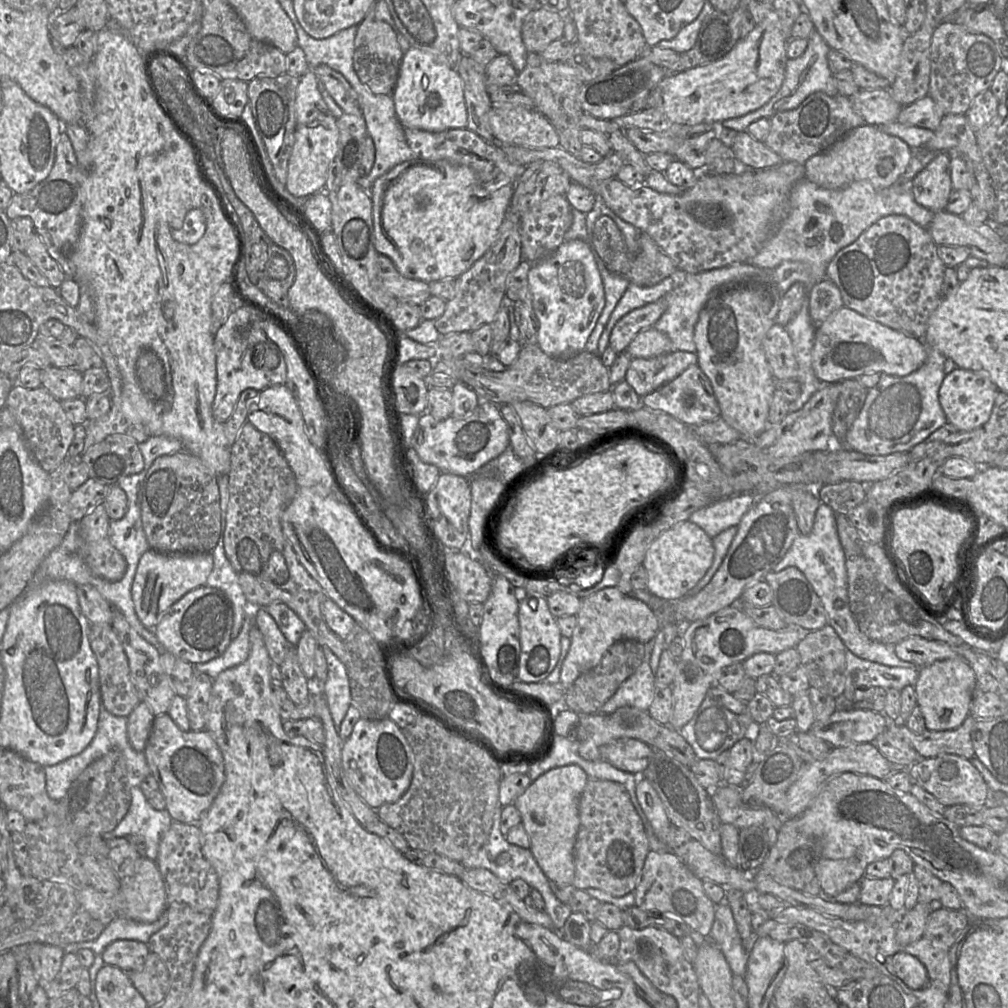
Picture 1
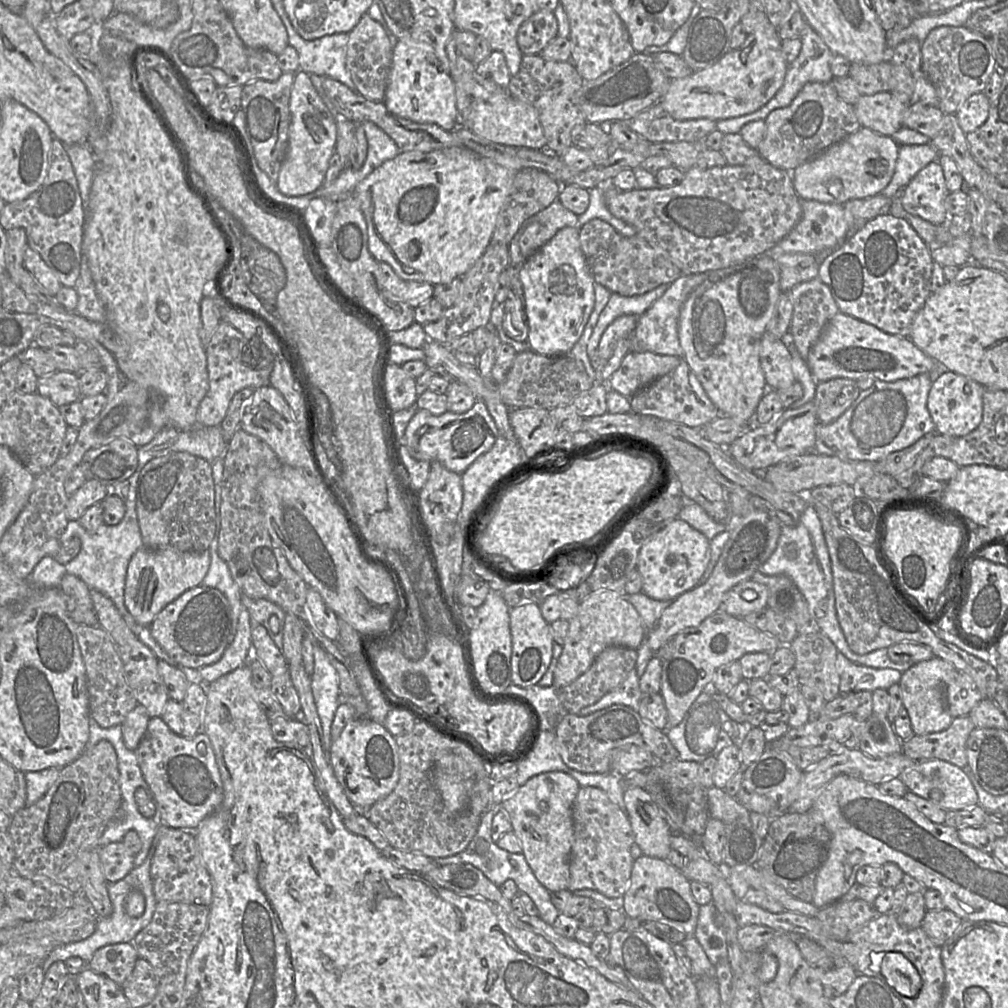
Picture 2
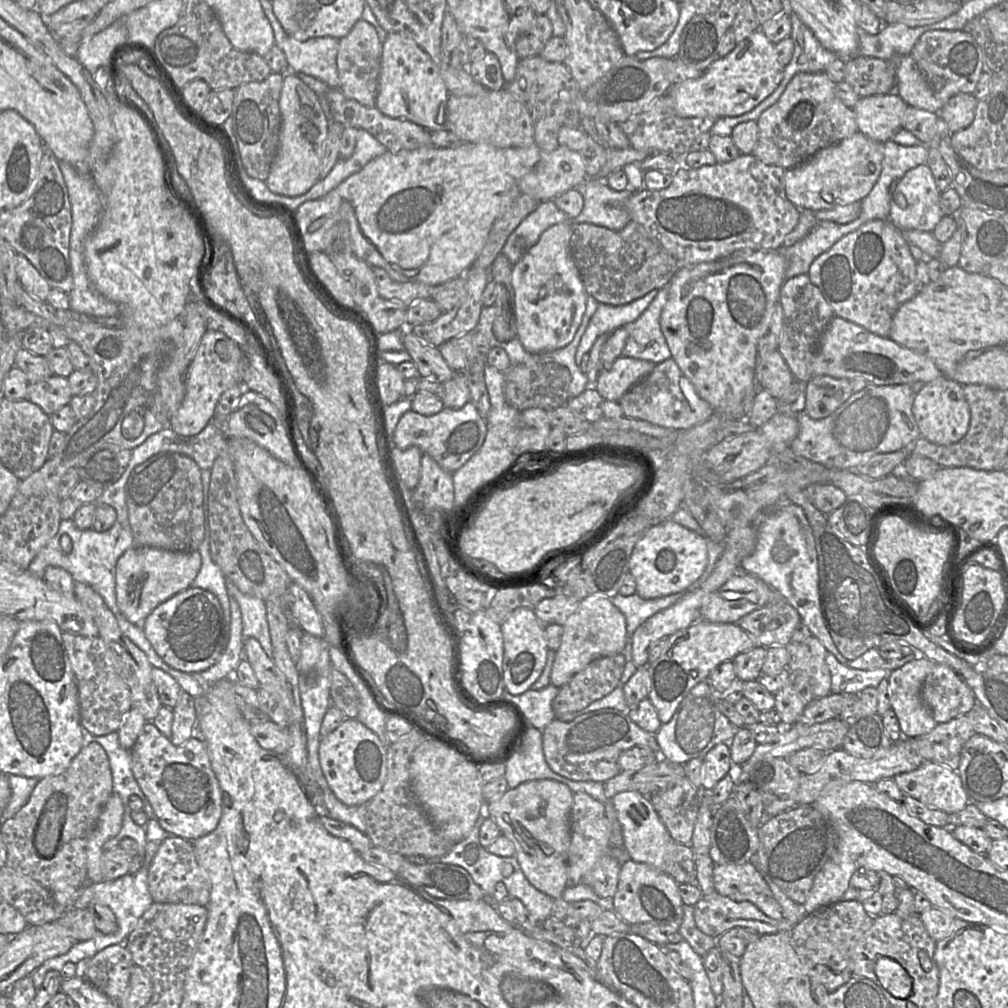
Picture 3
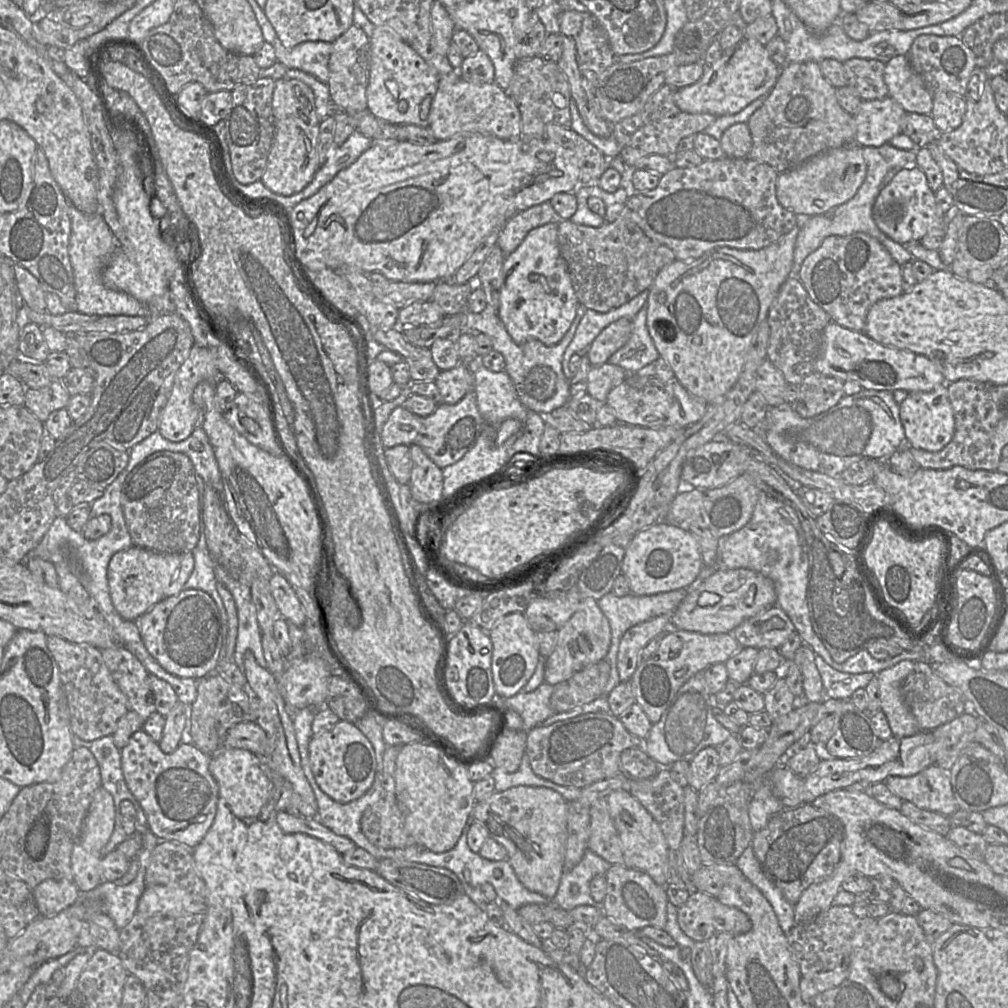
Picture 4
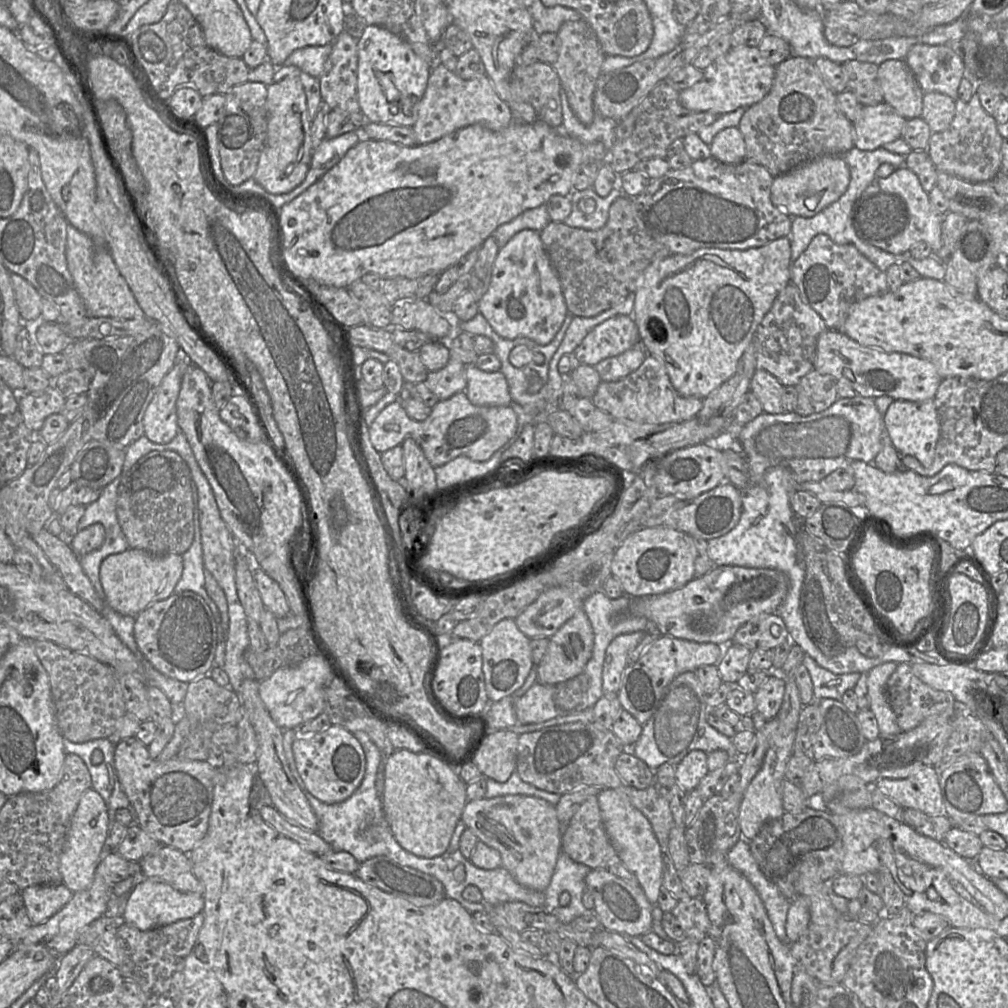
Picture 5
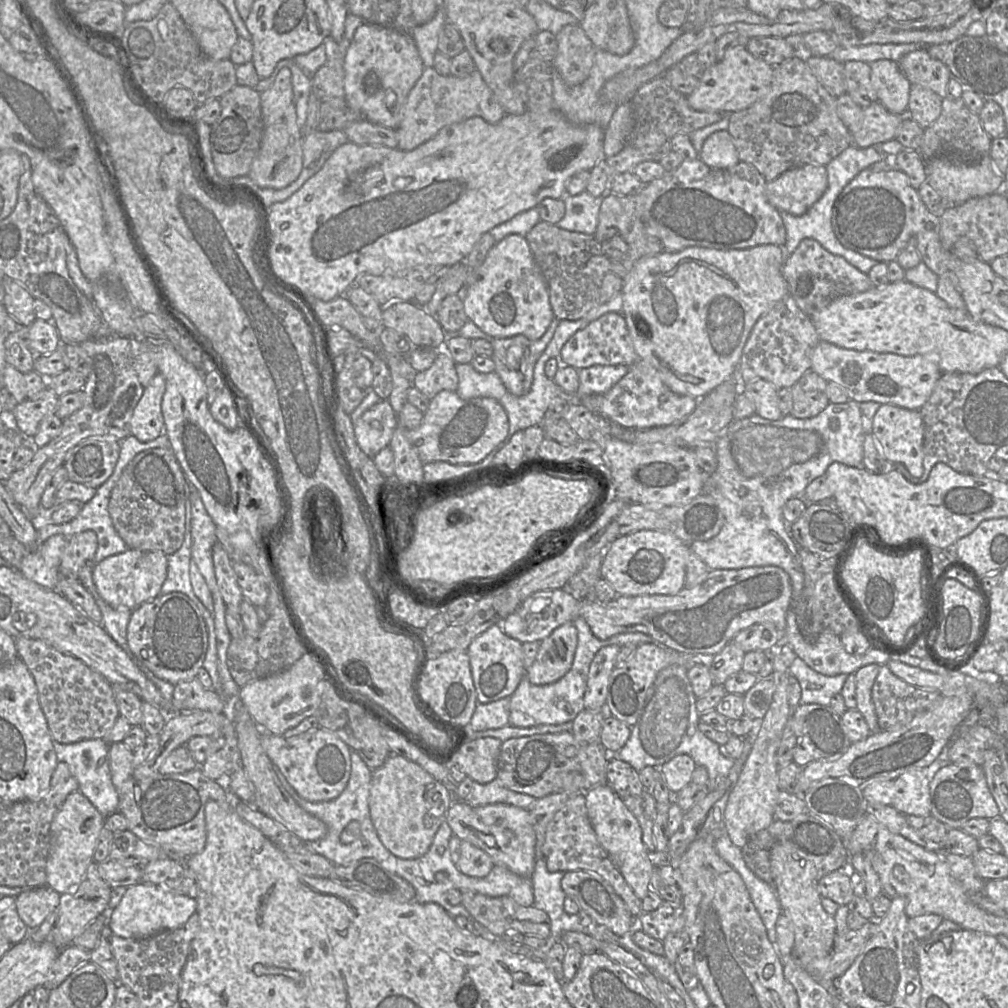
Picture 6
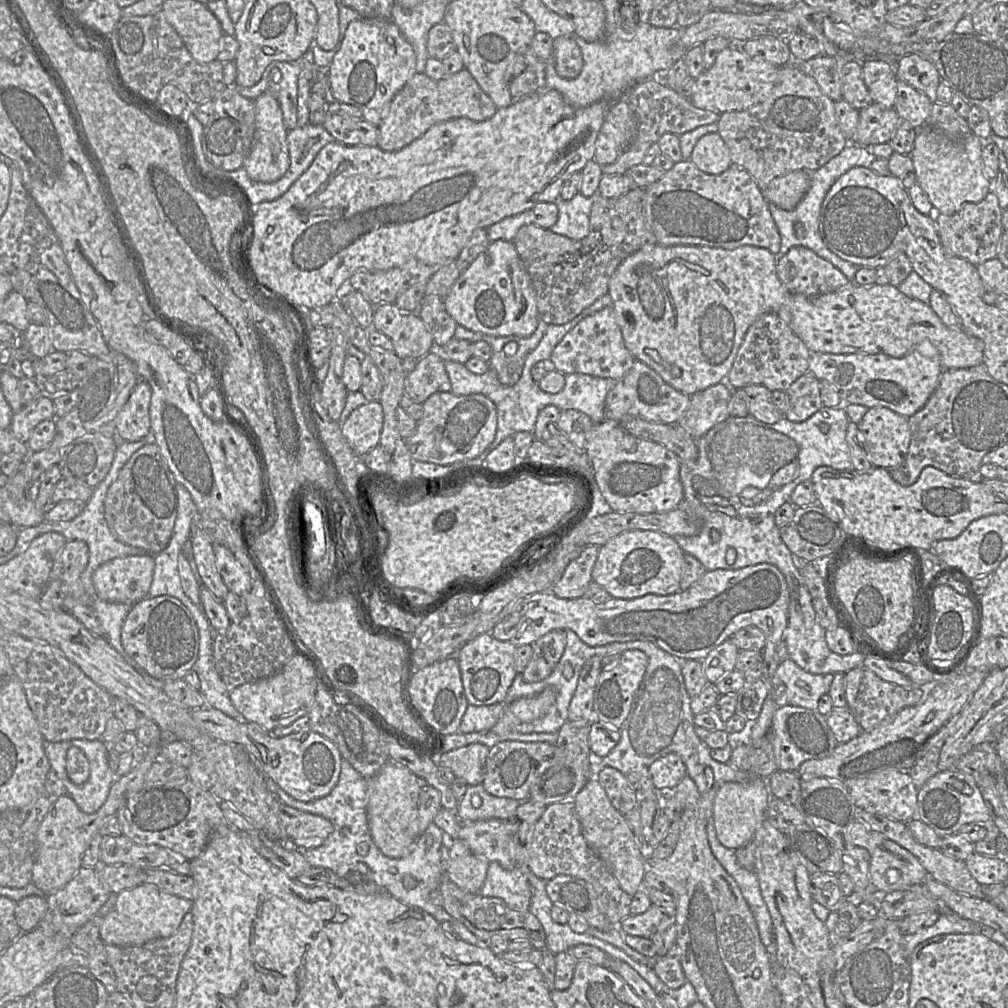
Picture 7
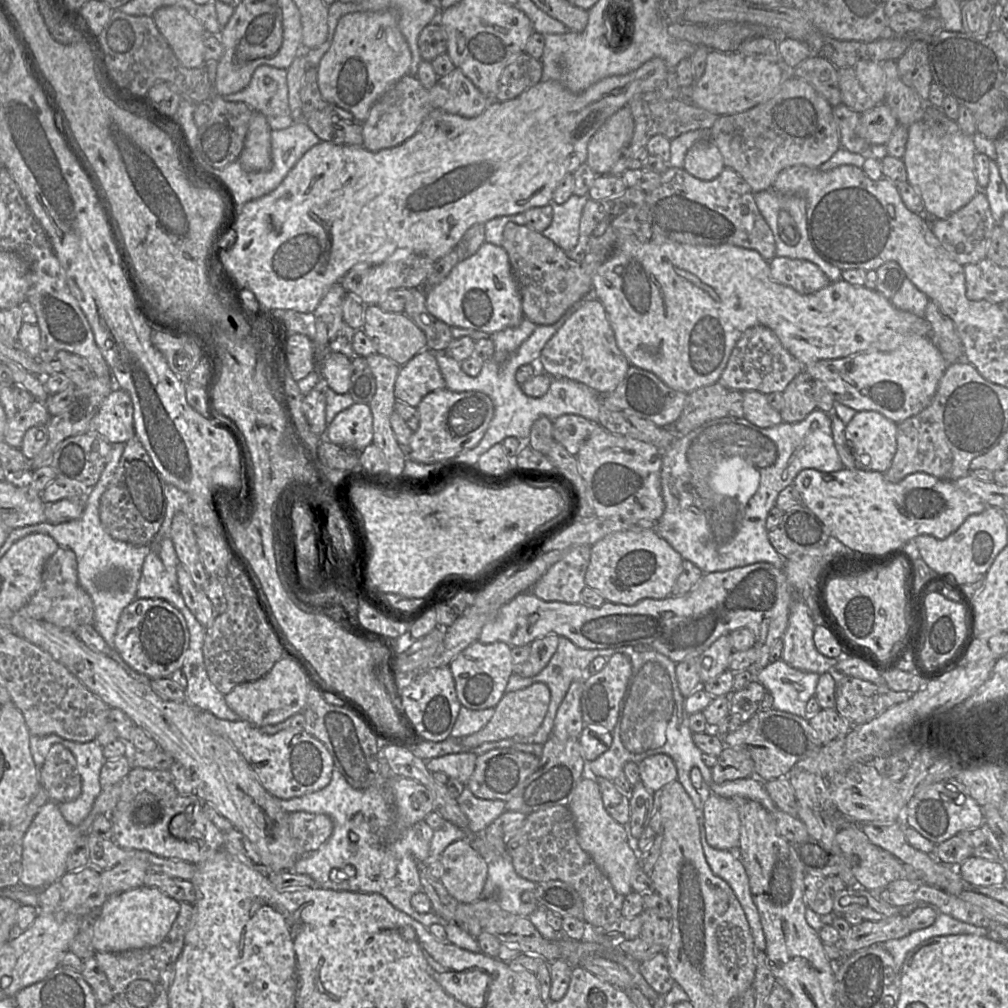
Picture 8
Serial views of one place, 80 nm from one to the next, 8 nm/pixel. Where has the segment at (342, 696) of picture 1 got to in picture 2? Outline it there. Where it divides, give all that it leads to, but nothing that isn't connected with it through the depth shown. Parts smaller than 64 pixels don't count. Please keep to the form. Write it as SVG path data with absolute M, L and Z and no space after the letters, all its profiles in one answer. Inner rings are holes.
M319 643L314 647L314 671L310 677L323 735L330 738L331 724L340 705L339 679L330 654Z

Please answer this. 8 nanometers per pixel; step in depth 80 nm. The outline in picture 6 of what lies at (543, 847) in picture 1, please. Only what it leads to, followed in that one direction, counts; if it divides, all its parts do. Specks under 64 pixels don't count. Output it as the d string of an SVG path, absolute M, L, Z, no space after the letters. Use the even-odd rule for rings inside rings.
M455 800L447 812L445 822L451 828L453 836L486 852L494 864L501 865L519 876L531 877L536 864L537 820L538 817L528 808L503 803L474 807L462 800Z

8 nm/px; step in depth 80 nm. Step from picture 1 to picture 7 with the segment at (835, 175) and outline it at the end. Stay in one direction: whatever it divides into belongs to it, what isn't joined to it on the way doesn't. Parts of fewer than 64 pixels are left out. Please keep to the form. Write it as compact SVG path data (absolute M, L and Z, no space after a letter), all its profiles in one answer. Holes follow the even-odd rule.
M798 170L774 179L764 190L763 196L769 204L791 211L809 190L812 172Z

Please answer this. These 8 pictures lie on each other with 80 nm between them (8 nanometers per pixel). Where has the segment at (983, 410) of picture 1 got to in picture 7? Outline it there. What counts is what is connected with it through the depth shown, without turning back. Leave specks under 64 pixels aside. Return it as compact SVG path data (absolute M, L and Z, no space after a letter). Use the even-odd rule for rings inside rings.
M884 407L870 408L858 426L858 443L874 467L891 470L905 461L910 444L908 418Z

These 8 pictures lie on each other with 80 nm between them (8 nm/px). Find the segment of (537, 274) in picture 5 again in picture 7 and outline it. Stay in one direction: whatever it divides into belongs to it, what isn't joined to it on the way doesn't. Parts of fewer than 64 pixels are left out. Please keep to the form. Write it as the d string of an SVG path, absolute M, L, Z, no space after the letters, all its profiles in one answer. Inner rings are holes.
M496 240L490 242L487 249L478 255L455 281L444 298L444 305L448 314L459 326L493 336L529 337L536 330L540 320L535 291L512 241Z

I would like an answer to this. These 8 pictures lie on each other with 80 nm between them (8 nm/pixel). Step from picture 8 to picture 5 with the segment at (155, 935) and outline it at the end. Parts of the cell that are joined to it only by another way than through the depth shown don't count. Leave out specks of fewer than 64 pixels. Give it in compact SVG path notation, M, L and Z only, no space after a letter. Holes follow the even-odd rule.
M144 878L128 892L120 921L142 931L156 929L202 913L204 899L200 895L180 892L158 880Z

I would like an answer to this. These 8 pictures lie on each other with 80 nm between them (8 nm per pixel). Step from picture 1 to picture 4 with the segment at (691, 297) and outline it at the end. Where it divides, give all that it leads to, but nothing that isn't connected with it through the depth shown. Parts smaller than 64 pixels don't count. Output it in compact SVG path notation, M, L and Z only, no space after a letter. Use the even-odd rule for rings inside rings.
M643 307L631 321L632 330L628 342L607 361L627 373L635 373L660 358L647 328L646 308Z

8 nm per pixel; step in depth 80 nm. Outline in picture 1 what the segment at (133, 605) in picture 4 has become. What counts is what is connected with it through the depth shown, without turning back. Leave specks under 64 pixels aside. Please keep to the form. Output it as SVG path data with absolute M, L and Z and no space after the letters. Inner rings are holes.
M150 548L141 558L133 579L131 594L135 612L141 623L154 632L165 612L189 591L203 586L213 569L209 552L166 554Z

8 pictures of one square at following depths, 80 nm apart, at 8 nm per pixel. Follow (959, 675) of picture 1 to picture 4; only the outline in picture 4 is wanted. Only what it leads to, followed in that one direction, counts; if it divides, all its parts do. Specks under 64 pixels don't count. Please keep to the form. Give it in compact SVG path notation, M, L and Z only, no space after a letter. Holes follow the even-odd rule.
M904 660L877 675L881 711L888 720L893 736L913 736L920 731L916 718L904 702L901 686L914 670L916 662Z

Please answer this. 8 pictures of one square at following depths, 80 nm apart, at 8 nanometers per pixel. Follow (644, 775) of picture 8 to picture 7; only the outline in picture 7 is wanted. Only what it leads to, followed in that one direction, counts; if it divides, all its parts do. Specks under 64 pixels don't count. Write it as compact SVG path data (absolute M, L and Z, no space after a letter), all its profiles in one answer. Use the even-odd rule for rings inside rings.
M669 753L655 760L648 771L656 789L674 788L687 775L682 758L676 753Z

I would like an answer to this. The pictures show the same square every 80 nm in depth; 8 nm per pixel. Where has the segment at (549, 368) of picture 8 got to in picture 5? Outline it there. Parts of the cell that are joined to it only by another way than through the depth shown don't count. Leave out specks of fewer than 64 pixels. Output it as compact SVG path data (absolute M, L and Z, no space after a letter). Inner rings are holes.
M616 315L595 326L573 354L583 365L595 366L600 361L622 354L640 342L632 316Z

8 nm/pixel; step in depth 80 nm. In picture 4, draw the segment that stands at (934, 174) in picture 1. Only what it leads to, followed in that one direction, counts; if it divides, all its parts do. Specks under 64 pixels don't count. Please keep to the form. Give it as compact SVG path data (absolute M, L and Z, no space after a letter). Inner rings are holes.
M918 167L902 168L881 189L873 205L872 216L882 233L905 246L911 241L920 241L931 229L946 222L944 213L936 204L935 192L931 190L926 175Z

